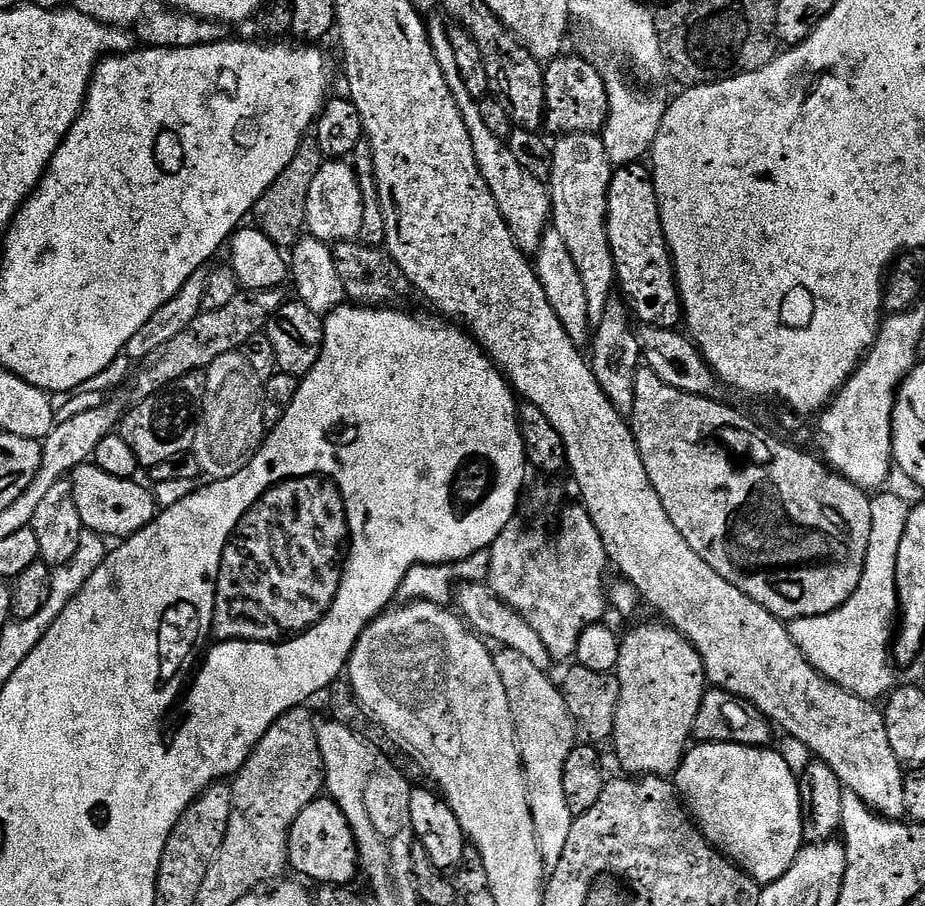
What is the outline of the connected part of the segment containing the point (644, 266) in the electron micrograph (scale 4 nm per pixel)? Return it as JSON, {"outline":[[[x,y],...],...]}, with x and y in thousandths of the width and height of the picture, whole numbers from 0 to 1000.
{"outline":[[[695,180],[672,181],[663,189],[655,223],[654,256],[662,278],[665,312],[668,320],[670,316],[680,345],[689,354],[692,352],[693,359],[730,363],[731,357],[736,357],[737,341],[724,279],[714,252],[709,205],[704,189]]]}

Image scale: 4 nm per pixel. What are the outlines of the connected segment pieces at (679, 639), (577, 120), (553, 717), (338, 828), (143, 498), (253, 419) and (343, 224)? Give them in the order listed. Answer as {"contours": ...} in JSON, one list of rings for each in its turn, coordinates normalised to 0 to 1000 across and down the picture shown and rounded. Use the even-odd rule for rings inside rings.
{"contours":[[[[717,688],[692,689],[674,700],[664,745],[670,755],[670,774],[667,776],[666,796],[663,799],[661,823],[666,825],[666,839],[683,859],[694,857],[725,858],[739,838],[746,821],[750,792],[763,763],[763,747],[758,726],[750,713],[737,699]]],[[[608,60],[587,76],[589,108],[589,145],[599,147],[648,147],[656,130],[657,113],[654,93],[645,75],[629,62]]],[[[542,714],[535,721],[538,735],[538,748],[543,748],[543,757],[547,757],[547,775],[551,775],[551,788],[556,792],[558,822],[562,829],[562,843],[566,847],[566,863],[571,866],[571,889],[577,903],[577,921],[582,929],[584,945],[589,955],[599,956],[605,949],[611,937],[612,926],[616,923],[616,912],[621,902],[613,893],[609,874],[609,845],[621,825],[621,807],[617,788],[614,787],[610,767],[601,755],[592,752],[594,745],[571,731],[564,722]]],[[[344,881],[318,903],[316,915],[311,918],[311,955],[312,959],[321,962],[330,972],[342,971],[343,977],[361,976],[364,978],[379,977],[379,971],[387,967],[388,943],[385,940],[383,921],[373,898],[358,881]]],[[[99,510],[83,514],[76,522],[76,538],[80,554],[84,558],[88,579],[112,594],[137,594],[157,583],[170,570],[171,560],[165,544],[147,533],[146,529],[123,528]]],[[[259,386],[244,390],[231,404],[225,404],[223,423],[227,425],[227,433],[218,433],[210,502],[222,526],[243,530],[262,520],[288,485],[285,424]]],[[[358,175],[347,180],[335,203],[329,232],[329,252],[336,260],[354,269],[364,269],[388,262],[392,234],[390,200],[383,185],[372,177]]]]}

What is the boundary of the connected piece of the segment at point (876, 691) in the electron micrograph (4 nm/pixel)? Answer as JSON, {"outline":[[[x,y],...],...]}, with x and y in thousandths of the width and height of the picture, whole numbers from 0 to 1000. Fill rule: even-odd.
{"outline":[[[935,625],[923,656],[909,671],[892,680],[855,685],[851,694],[856,708],[886,745],[928,770],[947,775],[966,755],[962,708],[966,702],[970,673],[968,639],[963,635],[955,636],[951,631],[943,631],[942,626]]]}

